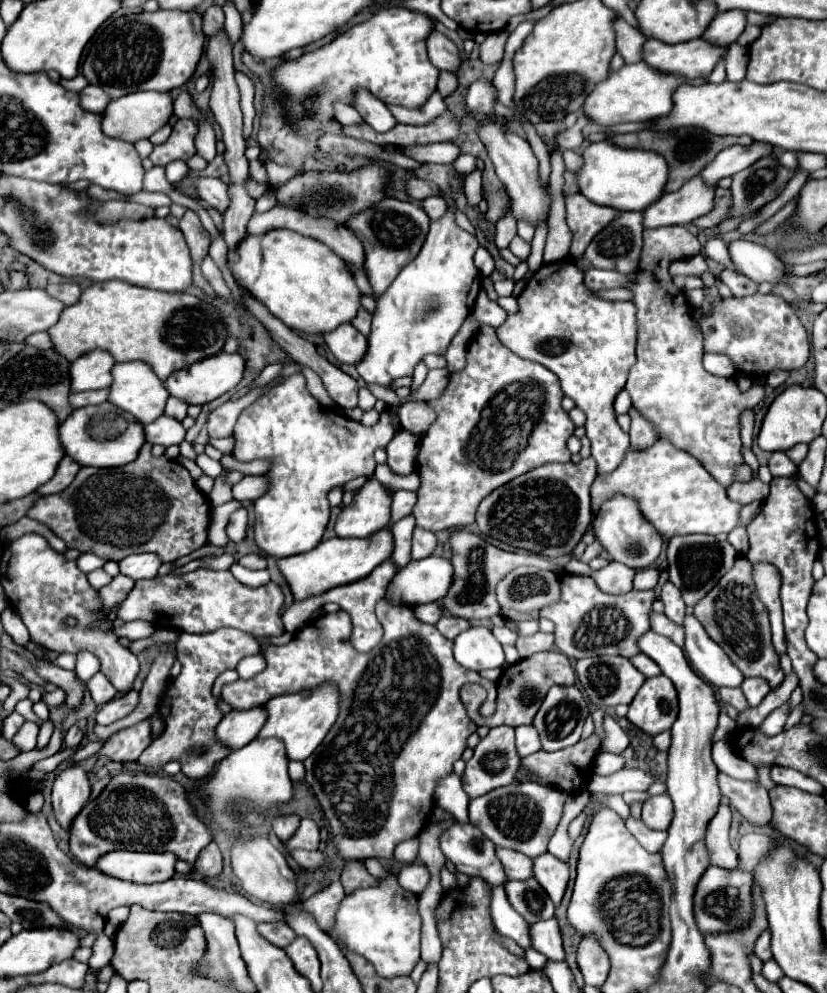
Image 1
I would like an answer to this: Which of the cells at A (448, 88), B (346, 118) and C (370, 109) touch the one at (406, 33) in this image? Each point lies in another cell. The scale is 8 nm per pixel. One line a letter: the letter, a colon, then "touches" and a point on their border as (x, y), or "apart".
A: touches (436, 80)
B: touches (338, 101)
C: touches (370, 93)

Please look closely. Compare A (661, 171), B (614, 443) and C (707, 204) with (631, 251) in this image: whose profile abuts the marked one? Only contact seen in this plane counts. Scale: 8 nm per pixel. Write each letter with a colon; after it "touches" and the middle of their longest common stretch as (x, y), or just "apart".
A: touches (632, 210)
B: touches (577, 265)
C: touches (642, 221)

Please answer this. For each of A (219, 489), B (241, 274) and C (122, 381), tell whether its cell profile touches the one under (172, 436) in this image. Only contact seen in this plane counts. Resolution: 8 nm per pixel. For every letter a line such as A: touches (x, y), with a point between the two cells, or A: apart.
A: apart
B: apart
C: touches (154, 420)

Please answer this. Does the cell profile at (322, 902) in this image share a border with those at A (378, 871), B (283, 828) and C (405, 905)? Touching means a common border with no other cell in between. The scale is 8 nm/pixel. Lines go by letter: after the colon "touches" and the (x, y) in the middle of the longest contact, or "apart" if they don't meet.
A: apart
B: apart
C: touches (336, 913)

